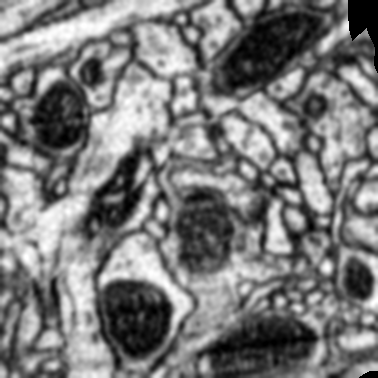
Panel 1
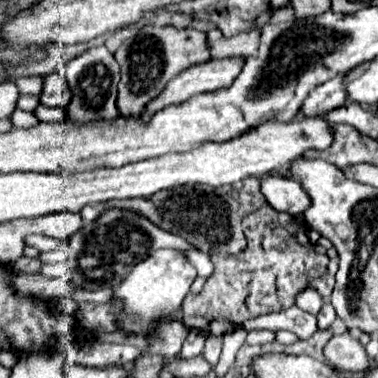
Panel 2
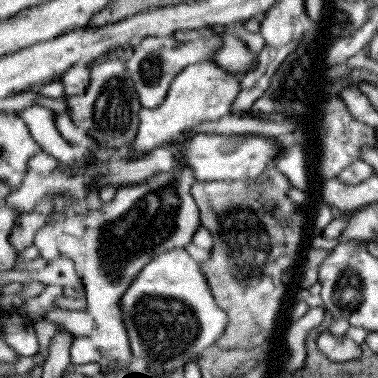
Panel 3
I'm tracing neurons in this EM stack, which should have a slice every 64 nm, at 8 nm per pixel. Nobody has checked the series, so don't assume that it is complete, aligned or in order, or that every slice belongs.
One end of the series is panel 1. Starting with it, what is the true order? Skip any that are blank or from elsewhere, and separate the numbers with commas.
1, 3, 2

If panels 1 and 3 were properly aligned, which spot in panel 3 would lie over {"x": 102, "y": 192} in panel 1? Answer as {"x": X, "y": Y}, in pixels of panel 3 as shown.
{"x": 153, "y": 192}

